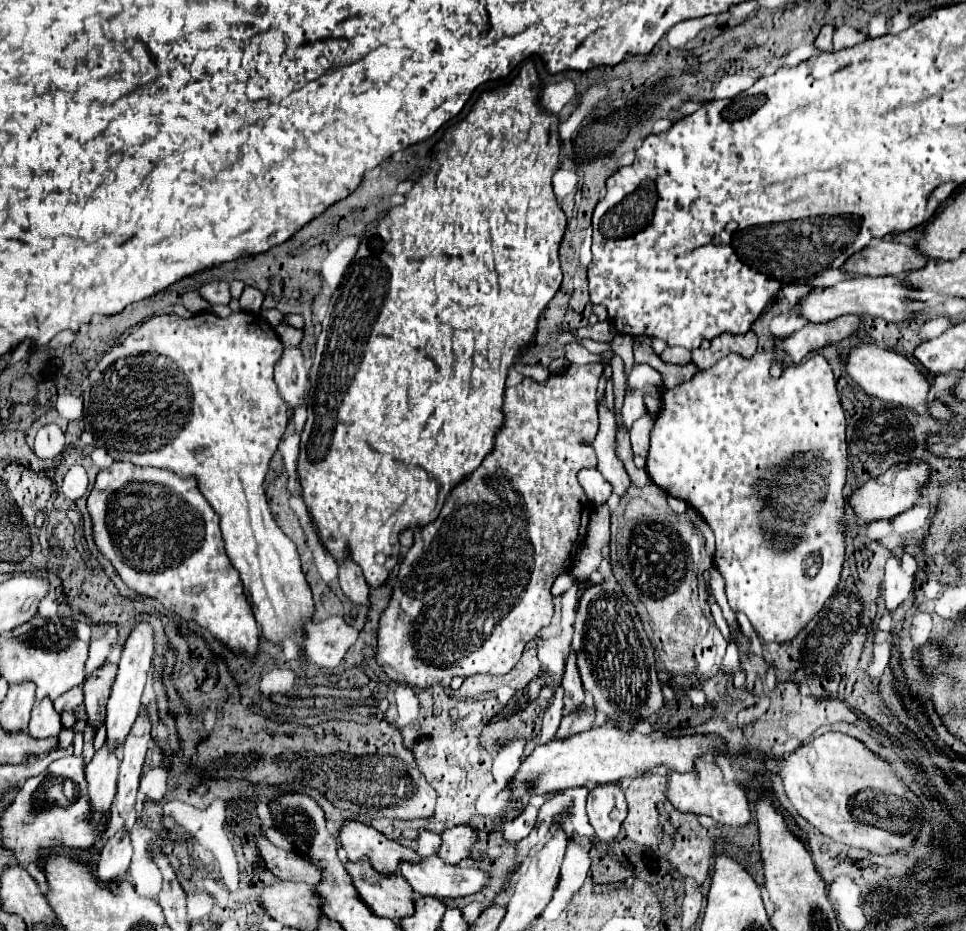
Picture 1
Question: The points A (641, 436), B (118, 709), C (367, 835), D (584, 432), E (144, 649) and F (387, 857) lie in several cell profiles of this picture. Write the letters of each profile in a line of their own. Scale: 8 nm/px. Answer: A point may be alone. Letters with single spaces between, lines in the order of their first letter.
A
B E
C F
D

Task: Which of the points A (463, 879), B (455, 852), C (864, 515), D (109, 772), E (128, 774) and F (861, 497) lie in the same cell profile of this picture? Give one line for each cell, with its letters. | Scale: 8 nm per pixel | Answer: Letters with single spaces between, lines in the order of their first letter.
A
B
C F
D
E

